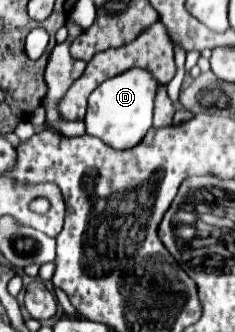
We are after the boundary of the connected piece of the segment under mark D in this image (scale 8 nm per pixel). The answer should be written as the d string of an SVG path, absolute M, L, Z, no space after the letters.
M132 67L108 81L104 81L92 95L86 113L86 133L100 137L106 145L114 149L130 149L134 147L146 131L152 127L154 115L154 99L160 89L160 81L142 67Z

